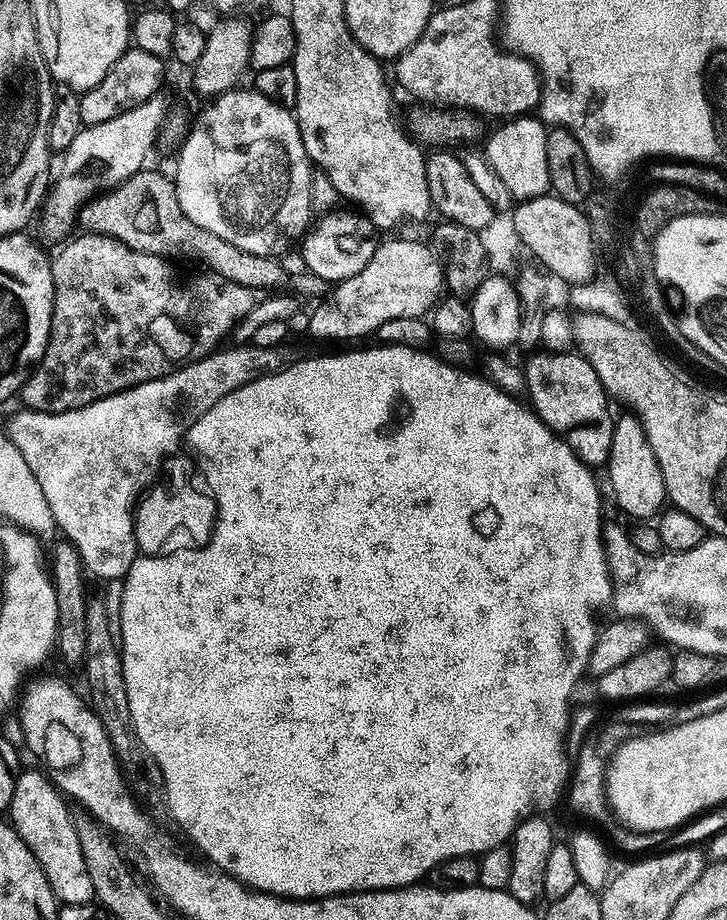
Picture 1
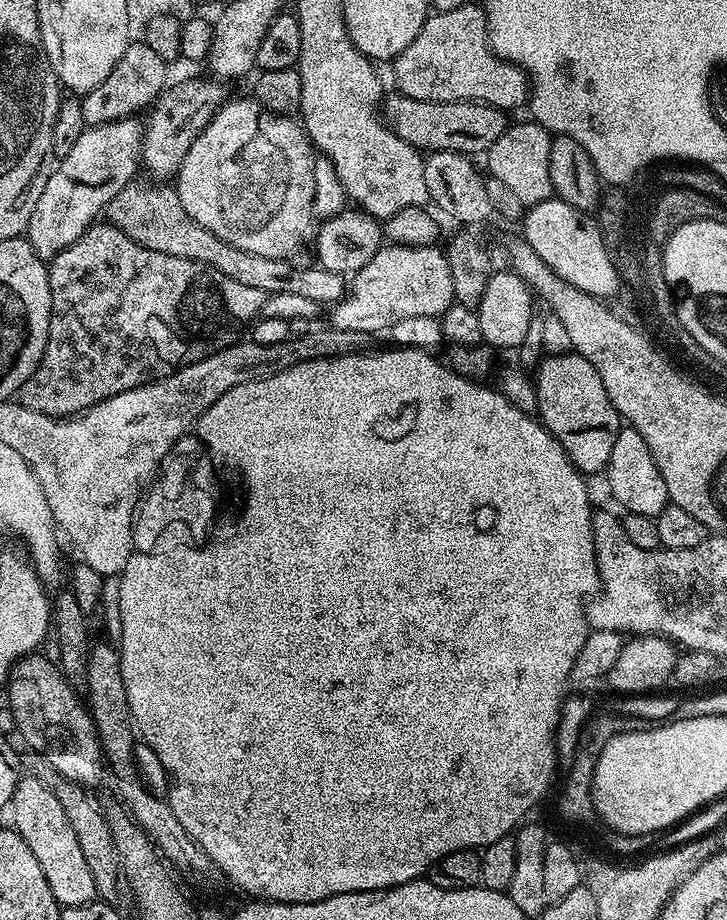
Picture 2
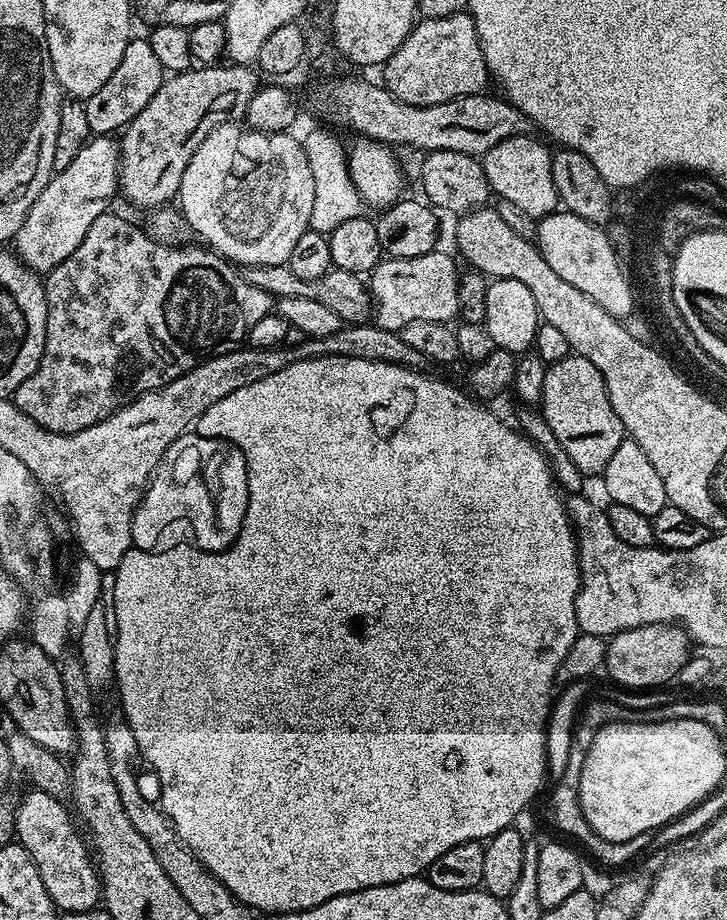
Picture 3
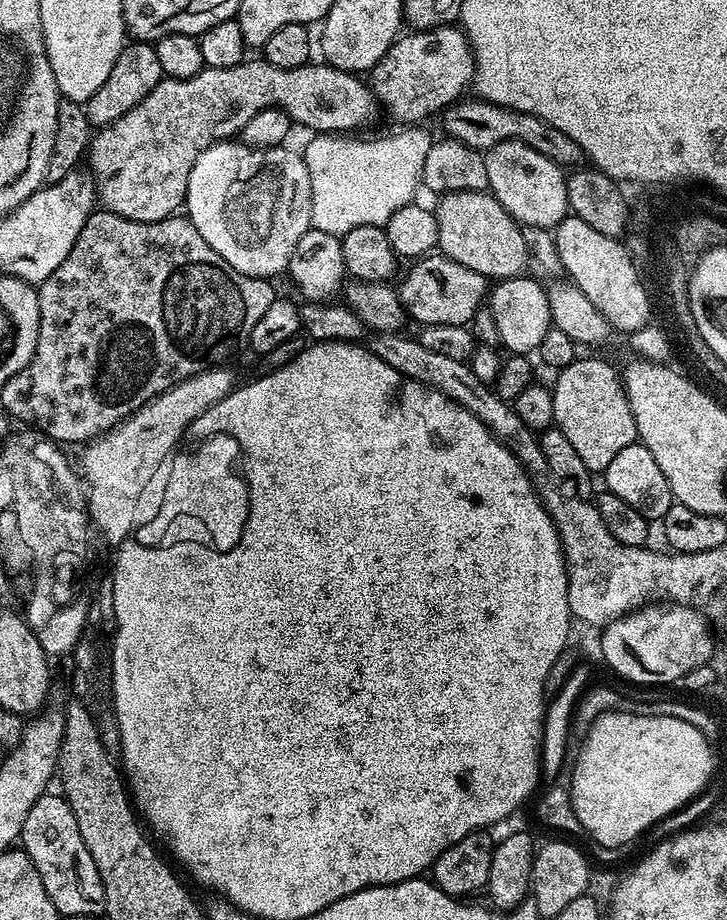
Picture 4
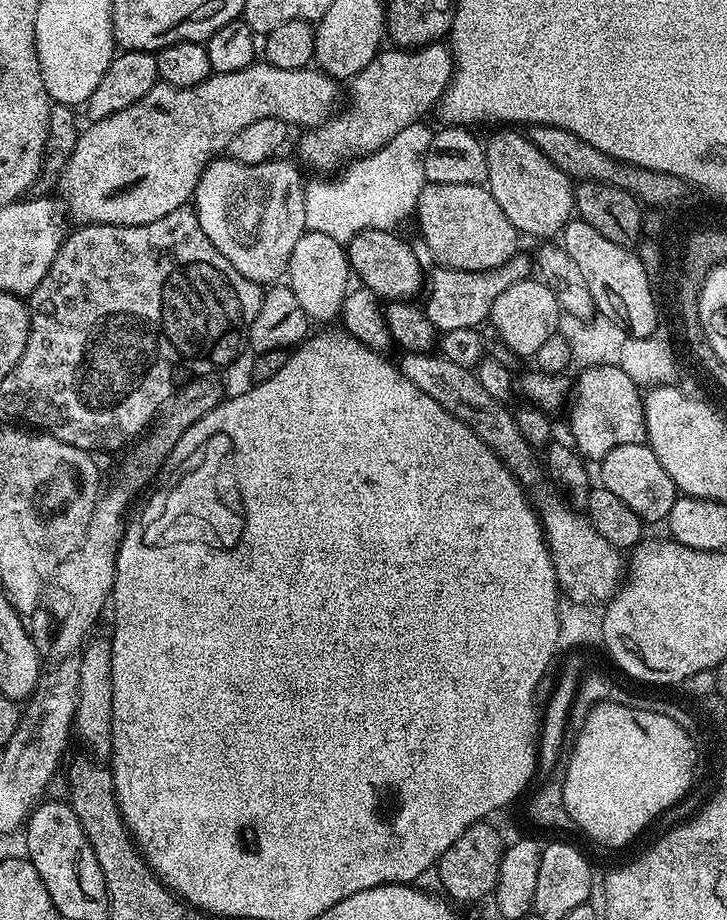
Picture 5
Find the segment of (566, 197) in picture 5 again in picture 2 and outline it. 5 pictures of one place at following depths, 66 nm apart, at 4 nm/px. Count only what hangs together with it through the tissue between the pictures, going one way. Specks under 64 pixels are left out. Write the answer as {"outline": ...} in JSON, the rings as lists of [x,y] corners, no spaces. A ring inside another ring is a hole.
{"outline":[[[535,122],[513,123],[486,153],[491,179],[502,182],[526,206],[553,199],[550,182],[550,146],[553,133]]]}

